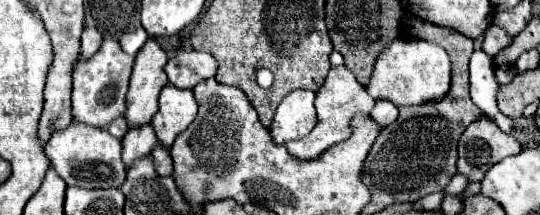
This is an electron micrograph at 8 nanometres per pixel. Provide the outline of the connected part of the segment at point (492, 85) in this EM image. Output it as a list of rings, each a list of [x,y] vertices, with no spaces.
[[[475,50],[469,62],[469,74],[471,74],[471,100],[483,110],[485,116],[489,116],[505,134],[515,136],[517,124],[513,118],[501,114],[497,108],[497,78],[495,78],[495,62],[491,56],[487,56],[483,50]]]

